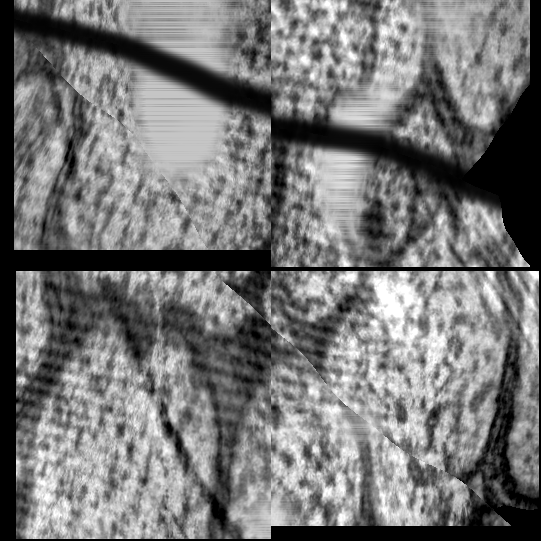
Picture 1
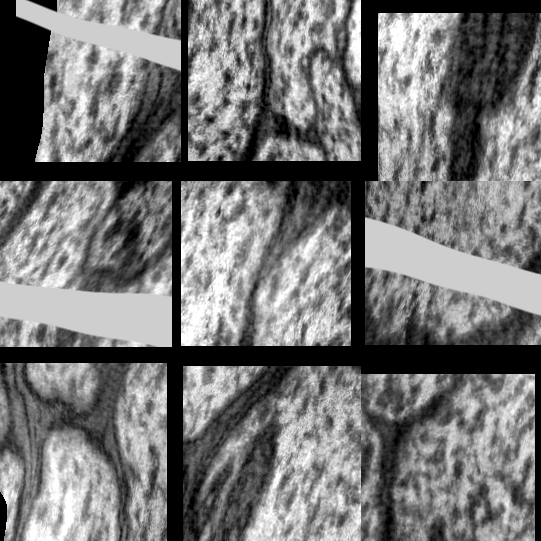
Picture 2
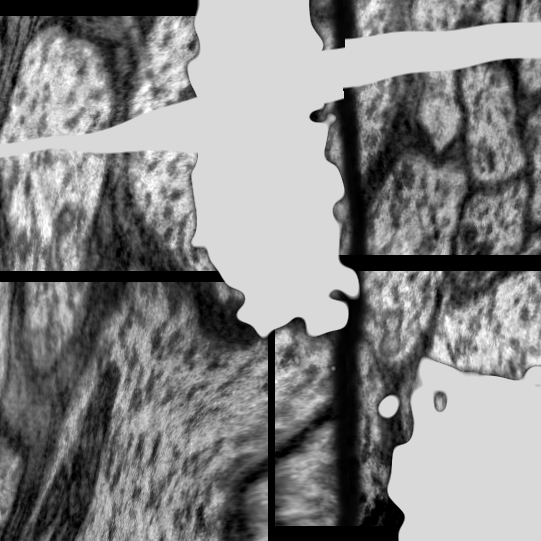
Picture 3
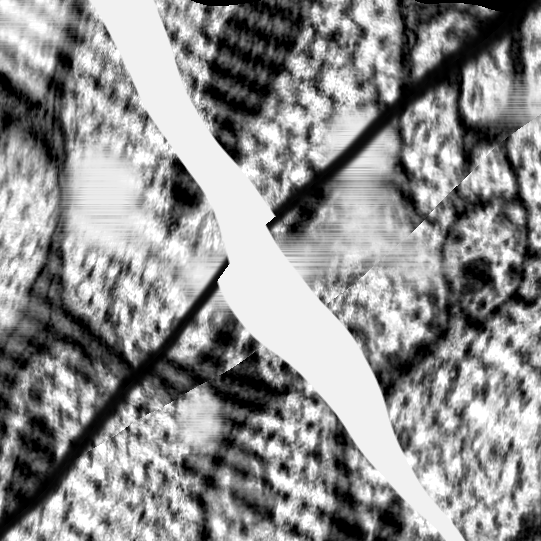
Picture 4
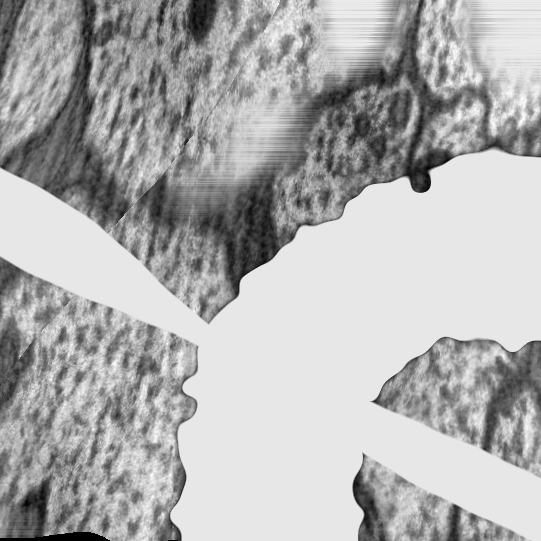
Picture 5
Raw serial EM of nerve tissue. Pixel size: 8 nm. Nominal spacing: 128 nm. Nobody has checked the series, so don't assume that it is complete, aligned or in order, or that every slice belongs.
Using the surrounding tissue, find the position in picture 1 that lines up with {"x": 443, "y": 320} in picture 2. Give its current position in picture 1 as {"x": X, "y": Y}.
{"x": 199, "y": 289}

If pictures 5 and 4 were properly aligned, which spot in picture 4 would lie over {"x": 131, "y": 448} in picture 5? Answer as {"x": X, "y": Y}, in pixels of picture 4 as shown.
{"x": 142, "y": 521}

